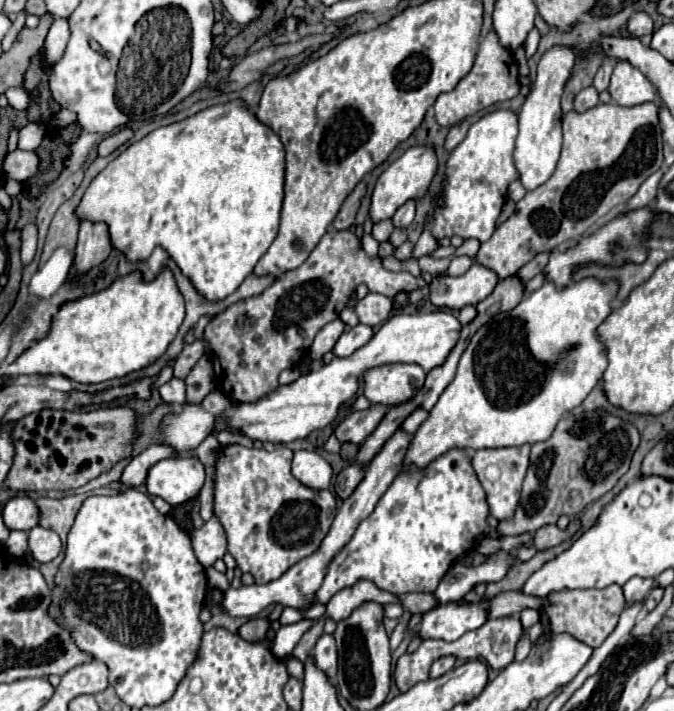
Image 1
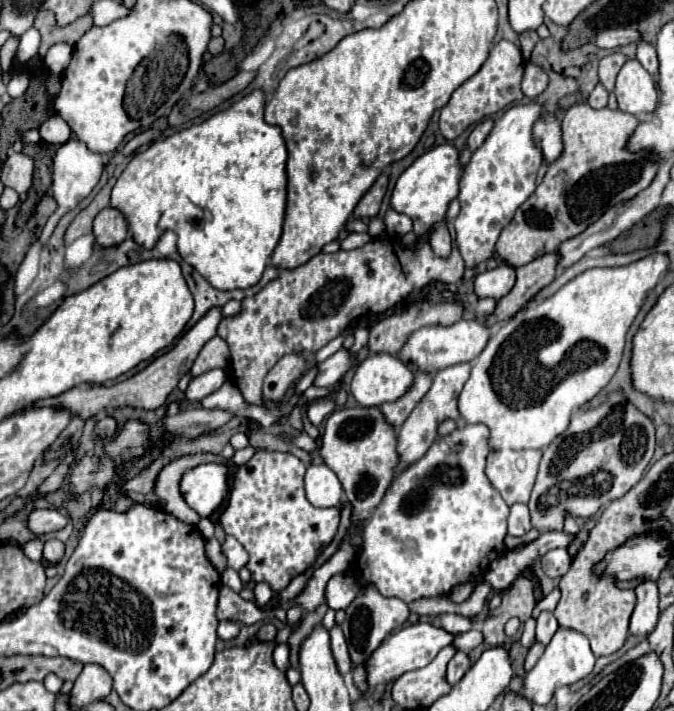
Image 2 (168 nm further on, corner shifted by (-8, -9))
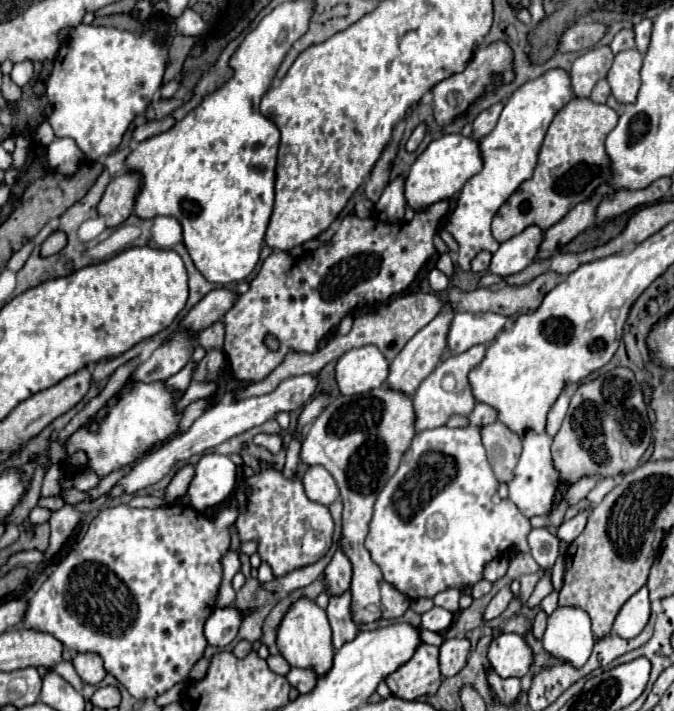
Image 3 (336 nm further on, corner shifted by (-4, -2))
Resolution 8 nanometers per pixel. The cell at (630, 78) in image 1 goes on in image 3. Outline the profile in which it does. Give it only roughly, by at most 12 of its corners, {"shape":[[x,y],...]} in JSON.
{"shape":[[616,54],[606,80],[620,104],[636,102],[642,54]]}

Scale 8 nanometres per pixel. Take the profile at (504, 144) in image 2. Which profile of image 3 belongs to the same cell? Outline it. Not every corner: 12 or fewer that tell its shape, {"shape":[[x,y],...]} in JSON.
{"shape":[[548,70],[508,98],[480,140],[446,230],[462,270],[500,244],[490,222],[532,178],[546,130],[570,100]]}

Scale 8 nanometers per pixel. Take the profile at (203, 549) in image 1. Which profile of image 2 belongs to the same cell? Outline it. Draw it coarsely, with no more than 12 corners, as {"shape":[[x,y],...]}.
{"shape":[[232,535],[222,545],[228,567],[240,571],[248,563],[246,549]]}

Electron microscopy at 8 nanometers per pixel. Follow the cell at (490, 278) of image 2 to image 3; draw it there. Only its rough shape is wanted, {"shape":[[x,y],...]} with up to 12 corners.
{"shape":[[538,226],[502,242],[488,270],[500,278],[532,264]]}

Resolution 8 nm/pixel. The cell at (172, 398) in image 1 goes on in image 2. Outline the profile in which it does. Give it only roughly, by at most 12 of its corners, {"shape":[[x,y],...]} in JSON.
{"shape":[[222,369],[194,377],[186,401],[204,399],[226,381]]}

